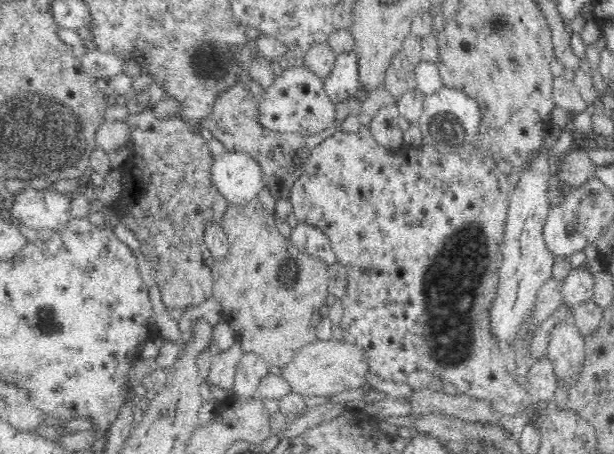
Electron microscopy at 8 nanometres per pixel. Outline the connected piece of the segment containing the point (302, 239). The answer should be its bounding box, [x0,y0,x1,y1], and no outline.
[291,222,337,265]

